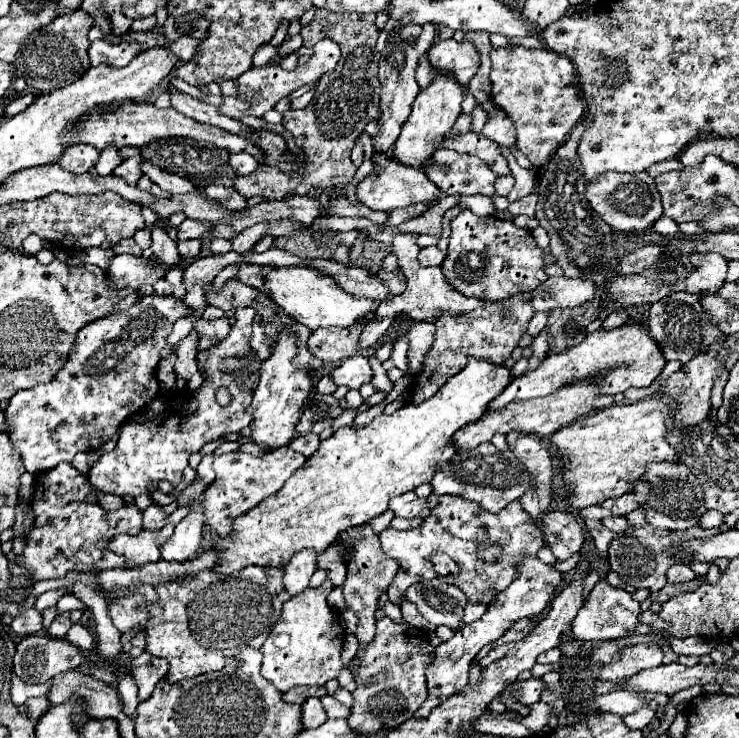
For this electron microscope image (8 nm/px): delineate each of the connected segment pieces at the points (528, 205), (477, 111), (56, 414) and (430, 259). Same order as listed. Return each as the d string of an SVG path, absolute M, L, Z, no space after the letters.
M528 194L516 202L512 202L508 206L508 210L512 212L512 216L520 216L520 214L526 214L526 216L534 216L534 208L536 208L536 194Z
M477 105L471 113L472 116L472 130L480 133L486 122L486 113L482 110L480 105Z
M140 296L136 306L128 310L114 310L110 318L90 322L76 336L76 346L68 356L68 362L48 384L38 384L28 390L18 390L6 406L6 426L12 446L22 456L22 462L30 474L50 470L58 462L70 462L78 452L92 452L106 444L118 428L142 406L156 398L160 382L156 378L156 366L166 346L166 338L178 318L196 316L198 310L186 308L186 304L174 296Z
M438 246L422 248L422 250L420 250L420 256L418 256L418 262L420 262L422 266L442 266L442 262L444 262L444 252L442 252Z

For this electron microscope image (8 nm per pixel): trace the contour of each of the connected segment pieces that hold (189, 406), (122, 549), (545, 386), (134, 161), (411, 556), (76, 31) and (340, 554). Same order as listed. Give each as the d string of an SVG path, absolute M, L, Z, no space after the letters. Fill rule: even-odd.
M242 308L238 310L236 324L232 326L232 332L226 340L214 344L208 350L198 350L196 360L204 362L204 382L202 386L192 392L174 392L168 398L168 404L164 412L156 414L154 418L148 418L144 422L130 420L120 428L116 448L112 452L106 452L94 462L92 470L88 472L90 482L94 488L102 490L104 494L116 494L116 496L130 496L136 498L140 494L150 494L148 484L168 480L170 484L180 484L182 480L182 470L188 466L188 456L192 452L198 452L206 444L206 436L210 440L222 438L222 434L228 432L240 432L252 422L252 414L248 412L252 392L244 390L238 384L238 372L220 372L220 362L226 358L234 356L252 356L246 364L258 364L260 360L256 358L256 352L250 346L250 334L252 334L252 320L254 320L254 310L252 308ZM226 388L230 392L230 404L220 406L216 402L216 390ZM170 410L178 410L190 418L170 418Z
M188 506L178 508L176 512L170 514L168 524L160 530L142 530L138 536L118 536L112 538L112 542L100 542L100 548L108 548L116 554L126 556L126 566L128 568L138 568L148 562L158 562L160 560L160 546L172 536L172 530L180 520L188 516Z
M640 324L632 326L620 326L616 330L598 330L588 334L585 340L576 347L573 347L562 354L548 354L540 366L533 371L526 372L524 376L518 376L512 380L512 384L500 394L496 402L490 402L488 412L502 410L514 400L526 400L536 396L548 396L570 382L580 380L592 380L596 382L600 396L606 394L618 394L626 392L628 388L636 386L650 386L656 376L666 366L666 360L656 346L656 342L648 336L648 332Z
M124 146L124 148L120 148L120 156L122 156L122 162L112 174L124 178L128 184L134 186L138 182L138 178L142 176L140 174L140 162L142 162L140 160L140 148Z
M430 494L430 514L418 528L400 532L394 528L386 528L380 534L380 542L384 552L390 558L400 562L400 570L394 582L388 588L388 598L392 604L400 604L408 586L418 580L439 578L430 563L434 554L448 554L460 566L460 574L456 576L456 586L466 594L468 602L480 604L480 594L484 590L502 592L516 579L516 560L521 555L536 556L545 545L544 534L538 526L532 524L530 516L522 510L520 502L512 502L500 514L492 514L484 510L478 502L468 502L456 496L436 496ZM486 548L500 548L500 556L496 562L484 560Z
M82 8L58 16L52 24L32 34L28 42L22 46L22 50L14 60L16 76L22 76L28 82L28 88L38 92L52 92L56 88L64 88L76 82L76 78L80 78L90 68L88 54L86 54L90 42L86 34L92 28L92 24L94 18Z
M338 542L328 546L316 560L318 568L328 572L328 580L332 580L334 586L340 586L344 582L344 576L346 576L346 564L344 562L346 562L344 550L340 548Z

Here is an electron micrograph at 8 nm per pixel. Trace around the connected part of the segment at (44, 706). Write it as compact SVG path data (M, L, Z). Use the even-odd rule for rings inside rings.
M30 698L26 702L26 707L28 709L27 716L35 721L38 721L40 716L48 710L50 702L46 698Z

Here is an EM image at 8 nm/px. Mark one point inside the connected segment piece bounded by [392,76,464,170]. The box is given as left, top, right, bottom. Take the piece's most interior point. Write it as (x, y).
(435, 110)

